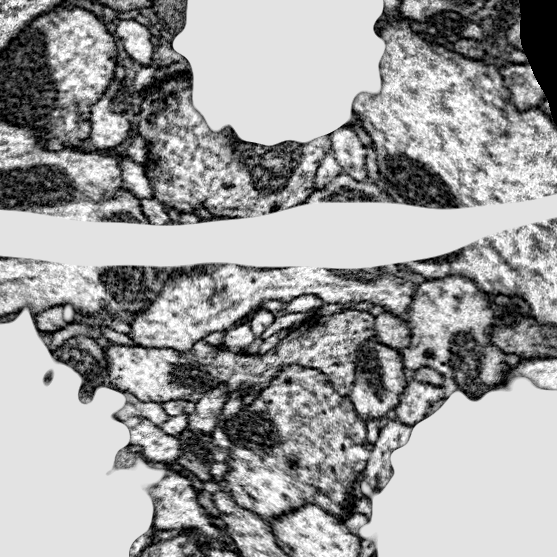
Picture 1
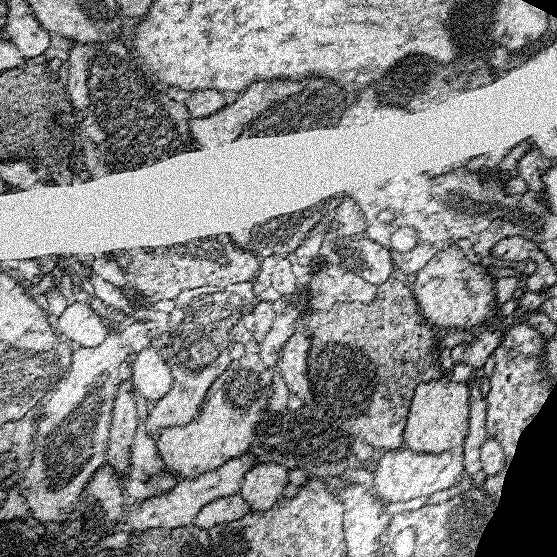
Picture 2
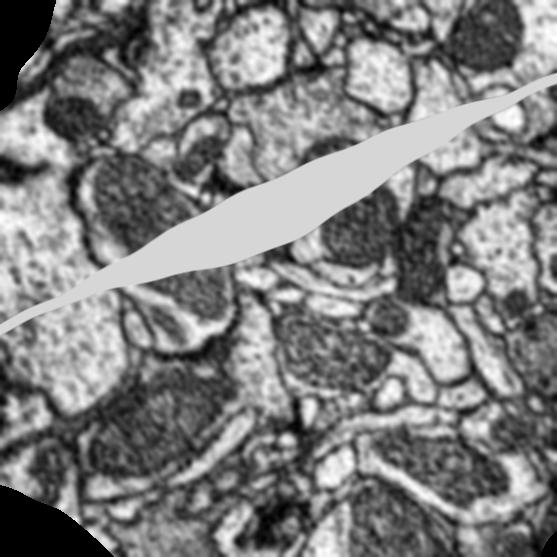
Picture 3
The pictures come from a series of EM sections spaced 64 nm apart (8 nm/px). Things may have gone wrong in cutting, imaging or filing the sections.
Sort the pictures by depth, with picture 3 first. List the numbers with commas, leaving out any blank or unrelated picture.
3, 2, 1

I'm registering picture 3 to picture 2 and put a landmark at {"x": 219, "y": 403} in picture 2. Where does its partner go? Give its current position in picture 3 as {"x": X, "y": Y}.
{"x": 405, "y": 330}

